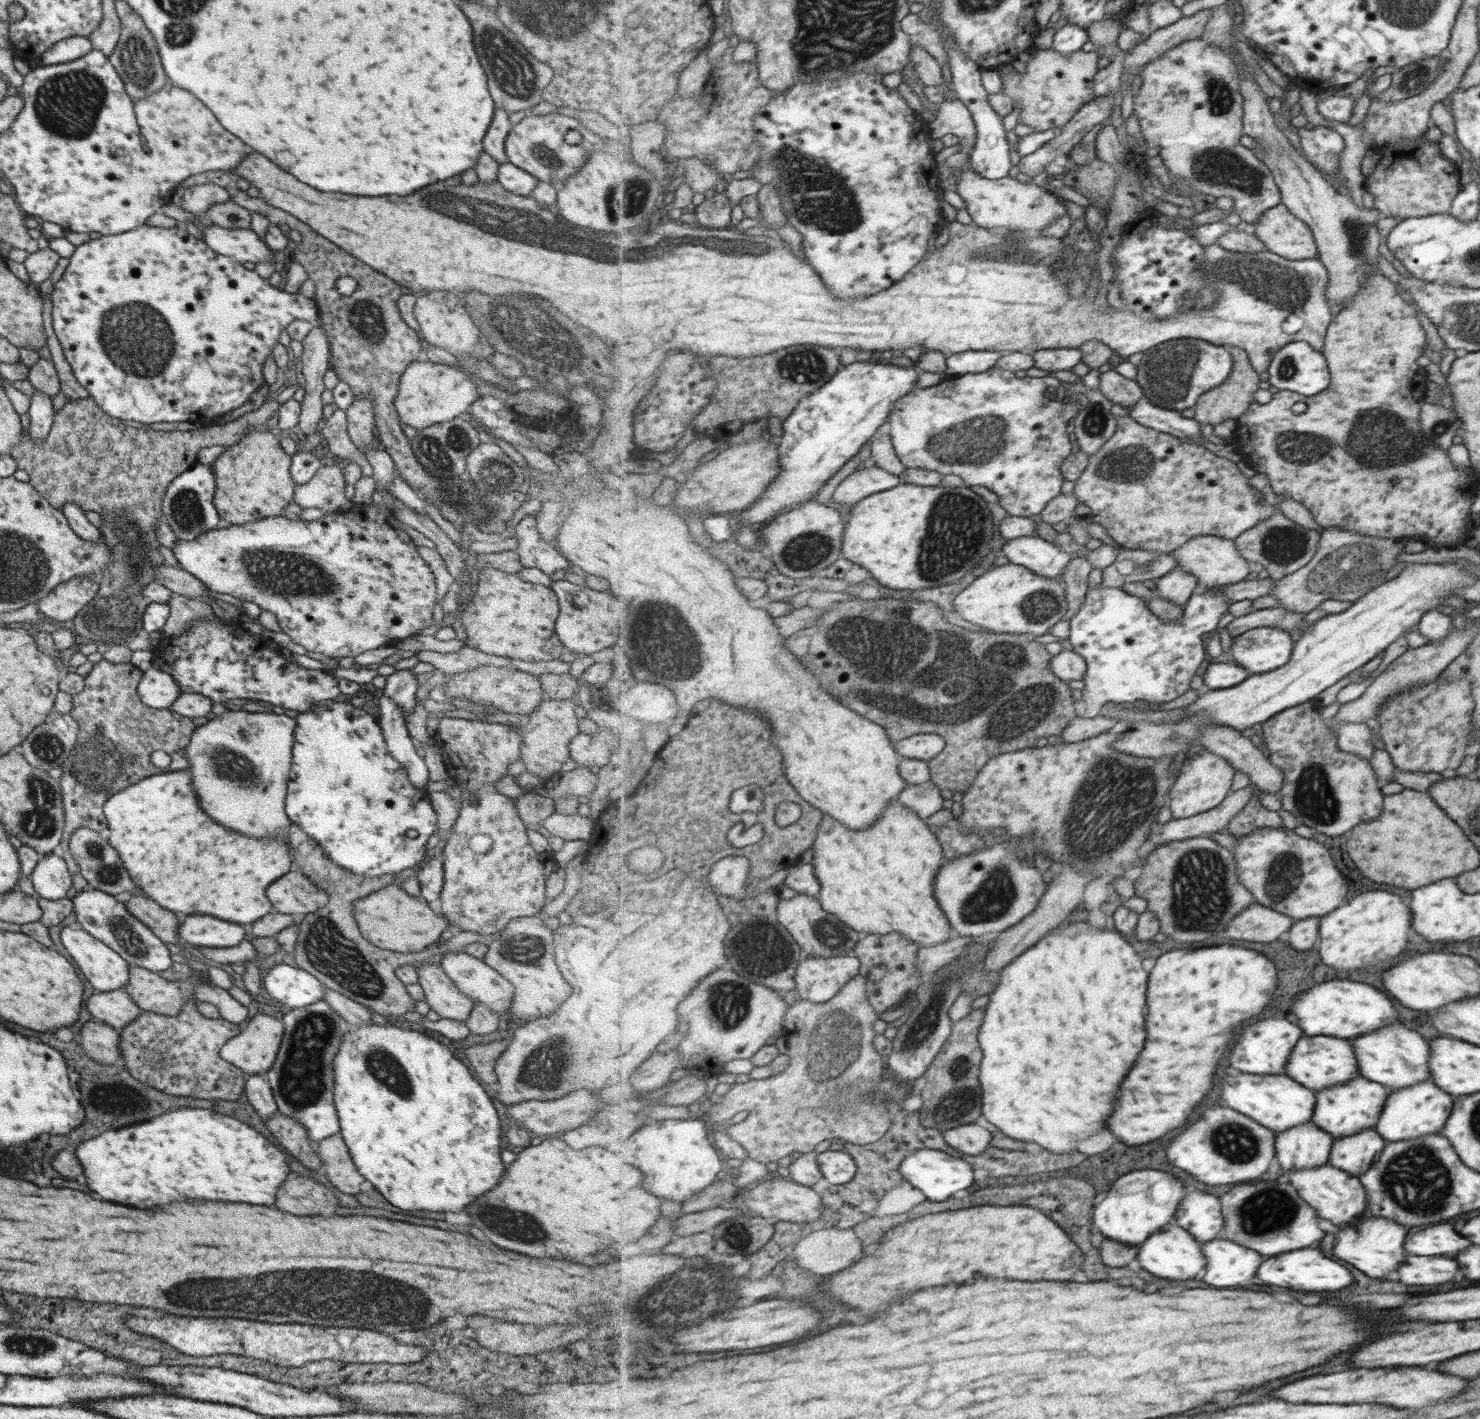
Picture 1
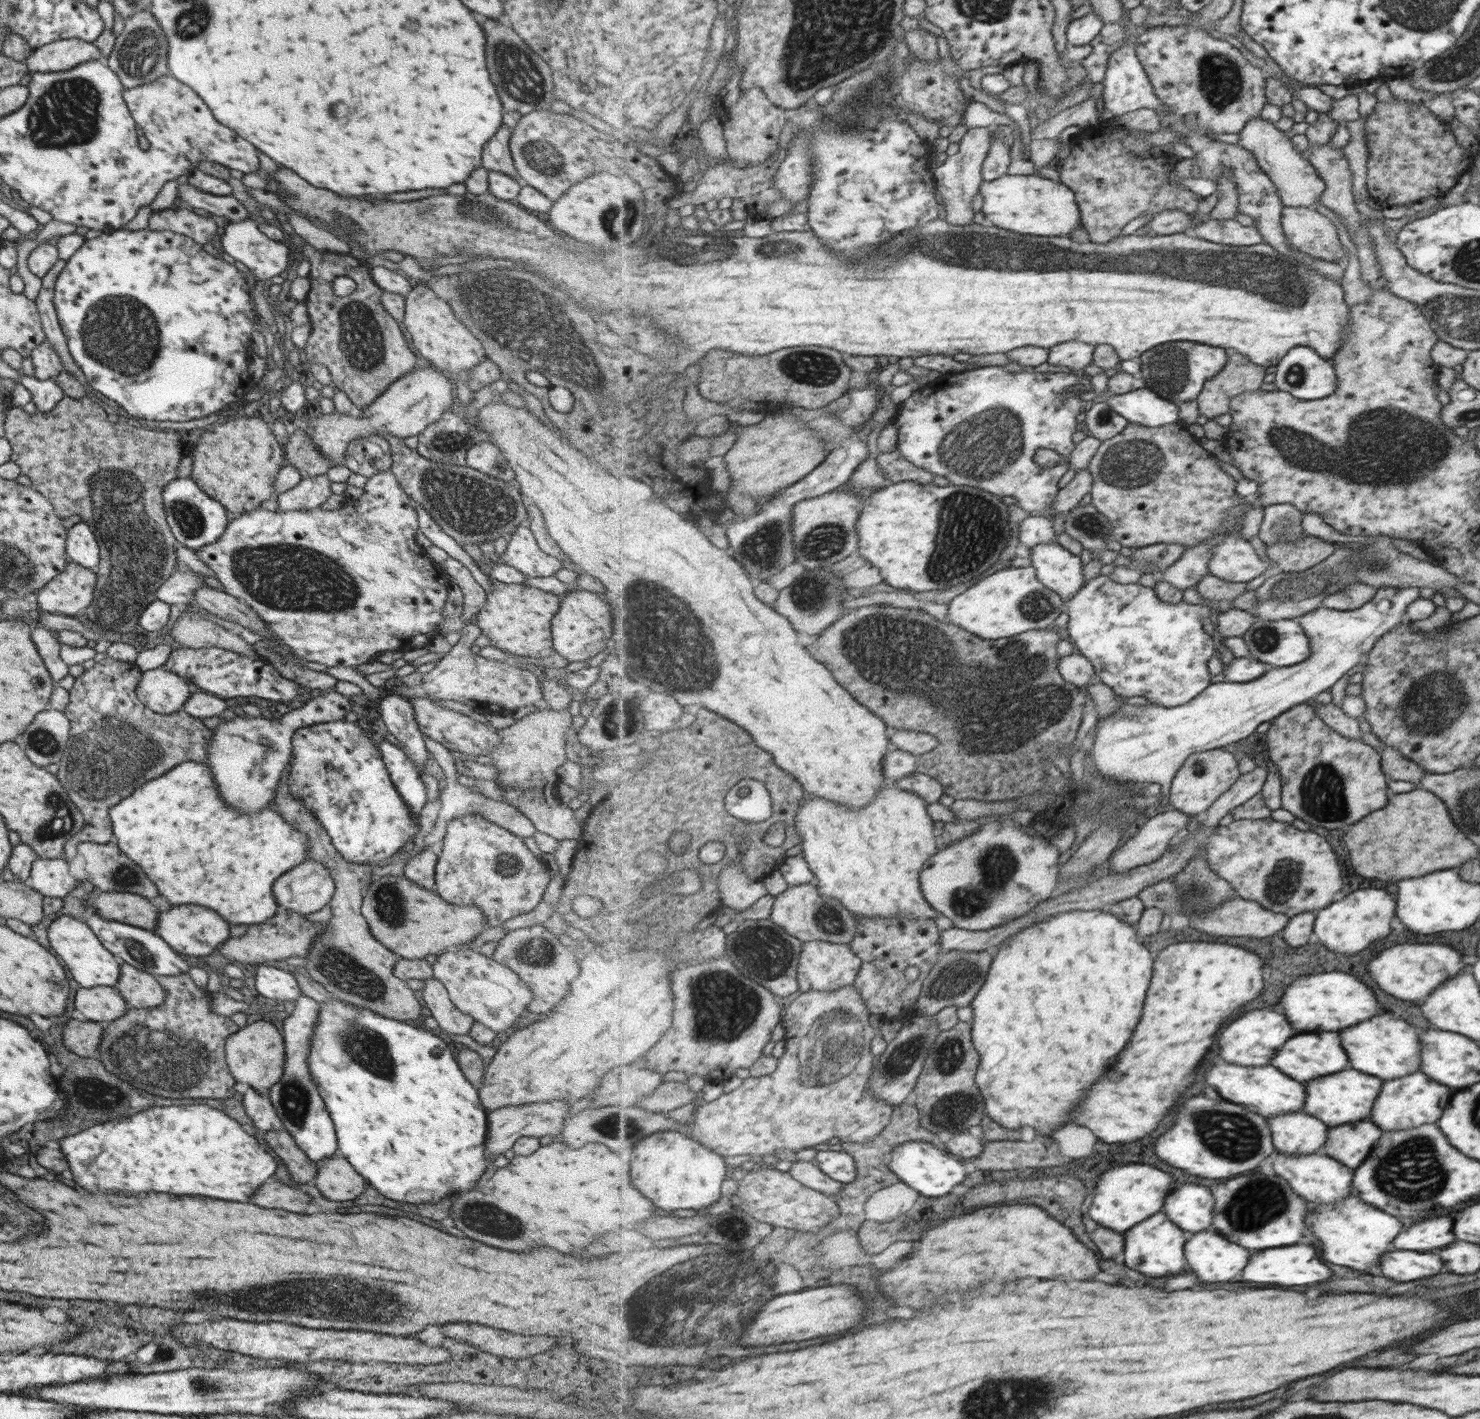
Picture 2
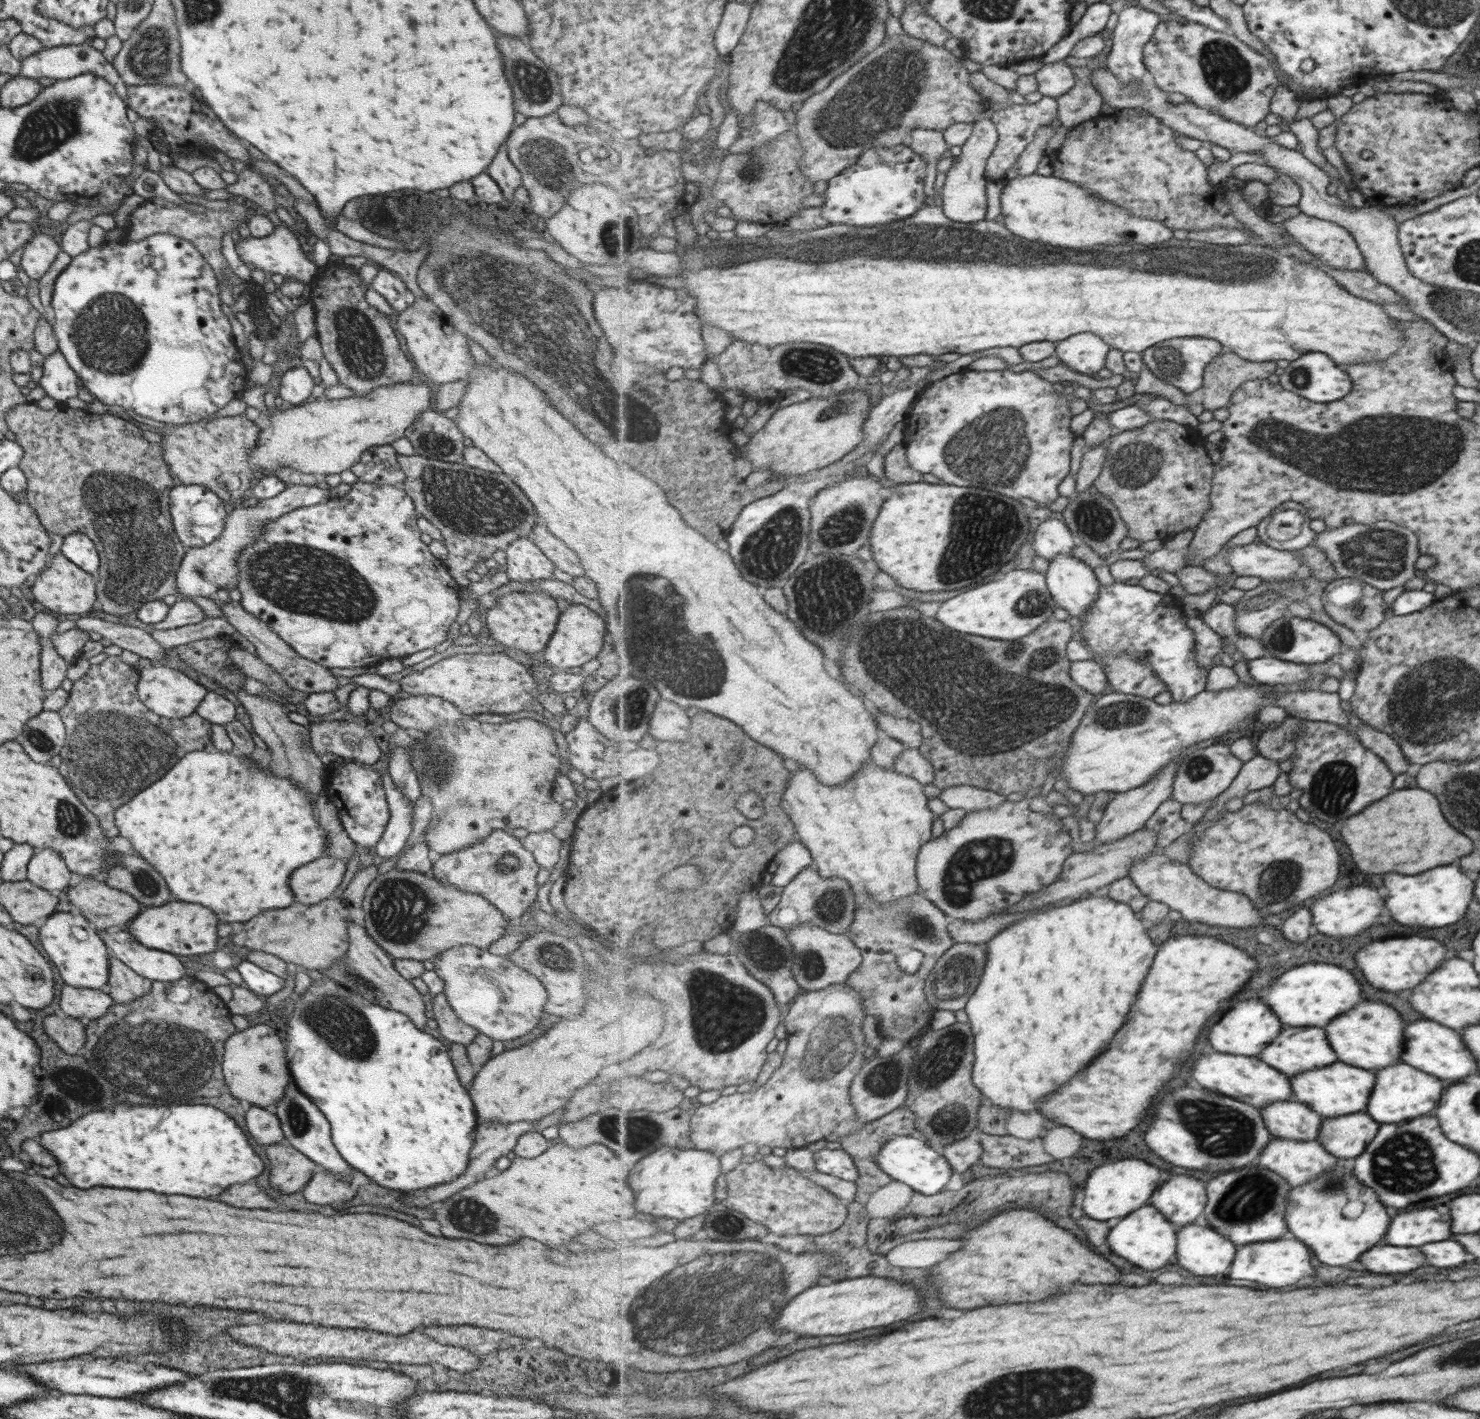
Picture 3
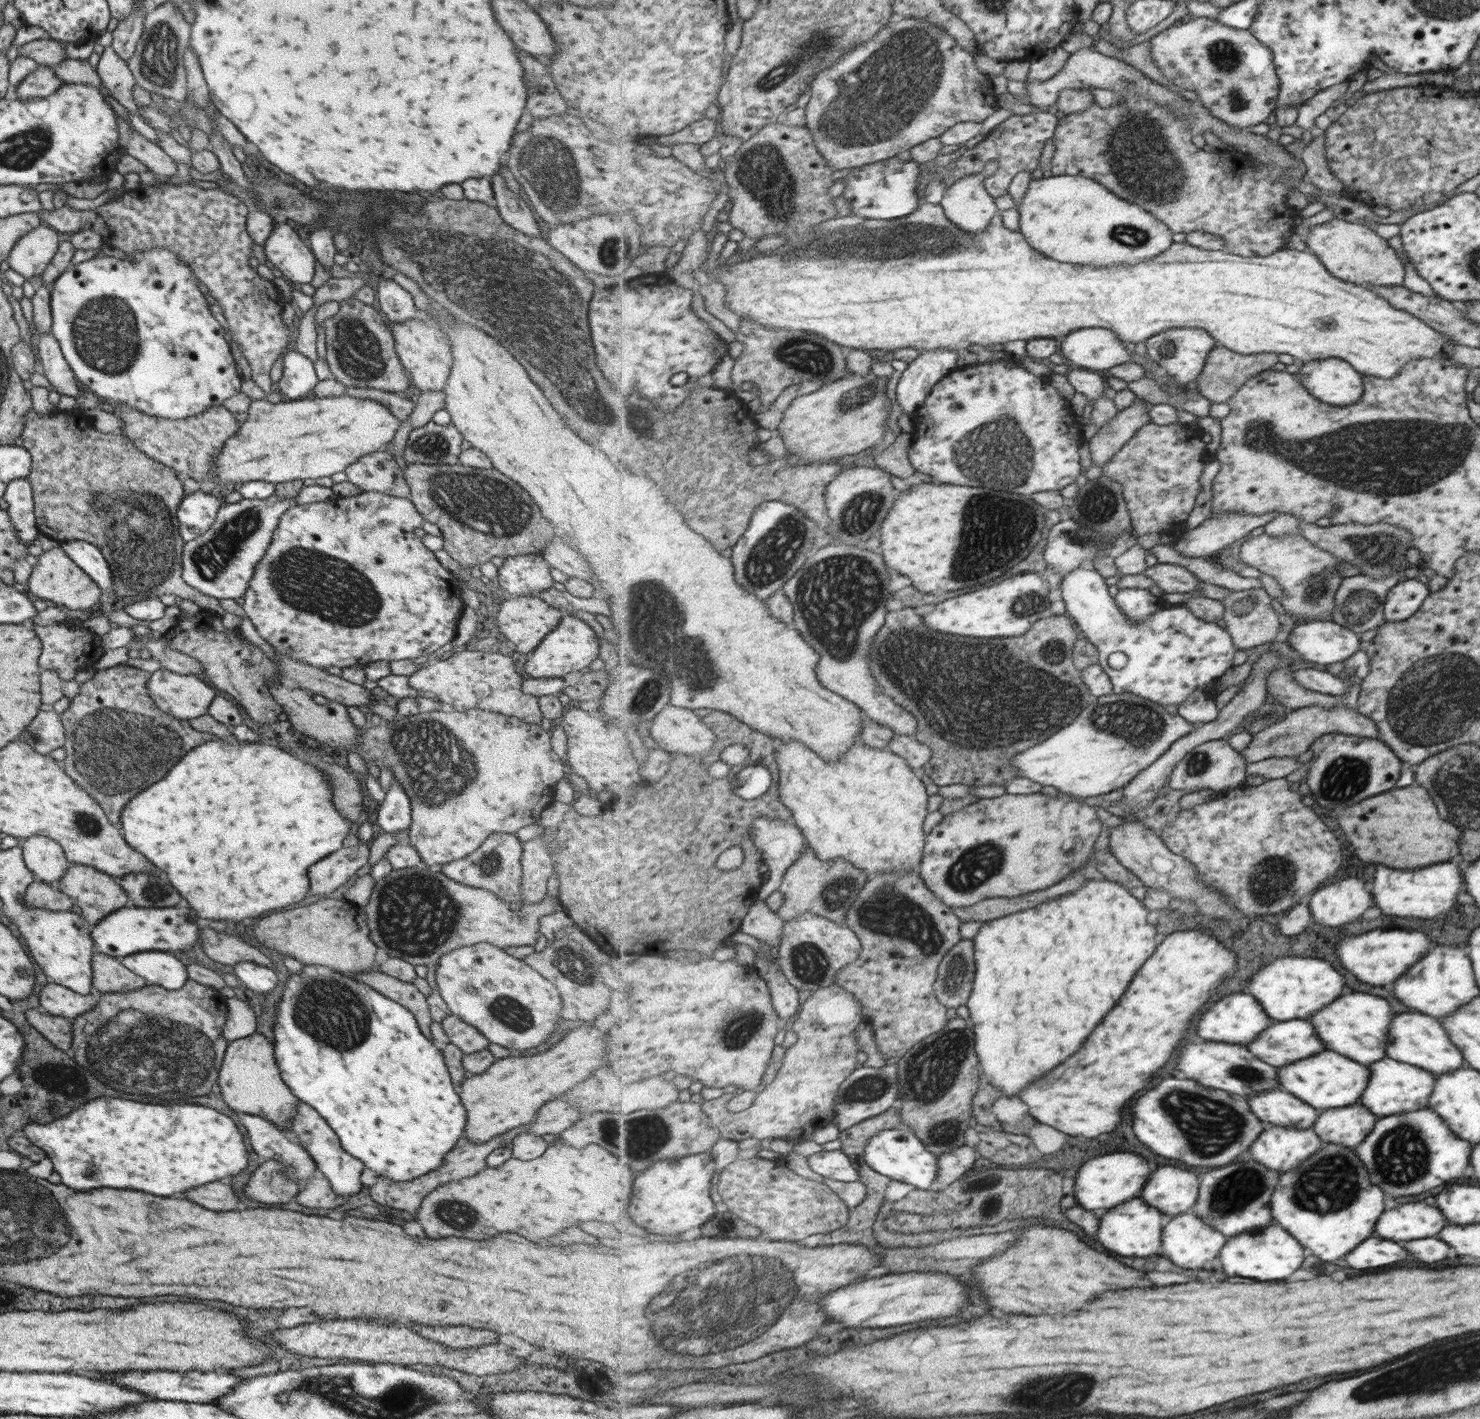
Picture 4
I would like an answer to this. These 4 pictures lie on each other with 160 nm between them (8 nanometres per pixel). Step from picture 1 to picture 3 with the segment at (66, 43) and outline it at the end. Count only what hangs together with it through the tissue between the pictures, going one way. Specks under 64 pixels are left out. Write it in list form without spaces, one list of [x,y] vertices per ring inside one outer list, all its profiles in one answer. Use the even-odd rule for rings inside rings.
[[[87,43],[44,47],[39,52],[35,51],[20,61],[19,75],[31,79],[45,77],[54,78],[54,80],[65,80],[86,72],[93,73],[95,76],[109,81],[109,84],[113,85],[115,92],[126,104],[126,84],[122,81],[122,78],[117,74],[113,66],[111,66],[111,63],[105,60],[102,51],[98,51]]]

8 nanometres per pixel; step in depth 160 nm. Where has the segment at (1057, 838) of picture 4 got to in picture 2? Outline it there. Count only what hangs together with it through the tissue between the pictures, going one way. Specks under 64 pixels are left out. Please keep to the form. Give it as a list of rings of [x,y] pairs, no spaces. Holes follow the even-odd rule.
[[[1012,819],[983,824],[977,832],[963,840],[941,845],[935,857],[925,863],[921,870],[921,885],[925,898],[939,914],[952,921],[952,926],[974,931],[991,930],[1007,922],[1019,919],[1035,909],[1040,903],[1055,894],[1062,864],[1059,864],[1059,850],[1049,844],[1047,835],[1029,836],[1023,827]]]

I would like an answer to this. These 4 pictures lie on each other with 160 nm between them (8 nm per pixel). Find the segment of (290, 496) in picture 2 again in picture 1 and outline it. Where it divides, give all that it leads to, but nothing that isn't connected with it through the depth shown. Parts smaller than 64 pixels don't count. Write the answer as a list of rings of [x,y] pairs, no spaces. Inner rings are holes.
[[[321,465],[317,472],[305,483],[296,486],[291,503],[301,509],[315,508],[331,513],[347,513],[353,509],[353,503],[343,494],[345,481],[337,465]]]

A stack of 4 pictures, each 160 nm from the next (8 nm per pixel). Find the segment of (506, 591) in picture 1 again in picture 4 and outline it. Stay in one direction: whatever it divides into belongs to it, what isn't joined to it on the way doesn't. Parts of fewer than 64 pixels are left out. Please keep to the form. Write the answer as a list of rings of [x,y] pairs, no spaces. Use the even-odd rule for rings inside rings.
[[[519,595],[507,597],[498,604],[498,611],[493,616],[493,621],[498,630],[498,636],[510,646],[511,649],[521,654],[530,653],[543,640],[544,636],[551,632],[560,621],[564,611],[547,605],[539,597],[526,597]]]

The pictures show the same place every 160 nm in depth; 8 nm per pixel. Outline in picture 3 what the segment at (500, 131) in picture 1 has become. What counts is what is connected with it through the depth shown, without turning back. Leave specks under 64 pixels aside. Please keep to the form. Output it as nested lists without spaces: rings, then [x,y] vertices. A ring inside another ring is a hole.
[[[503,144],[499,146],[491,164],[487,166],[487,174],[497,183],[502,195],[510,203],[512,194],[520,185],[521,179],[519,171],[508,160],[506,146],[503,146]]]

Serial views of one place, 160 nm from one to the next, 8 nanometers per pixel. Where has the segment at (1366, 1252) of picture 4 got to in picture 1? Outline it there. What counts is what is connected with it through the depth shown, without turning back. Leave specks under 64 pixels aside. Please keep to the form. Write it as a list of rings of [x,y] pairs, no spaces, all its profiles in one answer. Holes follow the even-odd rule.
[[[1409,1256],[1409,1264],[1401,1268],[1399,1280],[1409,1286],[1445,1284],[1453,1278],[1455,1270],[1457,1270],[1455,1260],[1439,1256]]]

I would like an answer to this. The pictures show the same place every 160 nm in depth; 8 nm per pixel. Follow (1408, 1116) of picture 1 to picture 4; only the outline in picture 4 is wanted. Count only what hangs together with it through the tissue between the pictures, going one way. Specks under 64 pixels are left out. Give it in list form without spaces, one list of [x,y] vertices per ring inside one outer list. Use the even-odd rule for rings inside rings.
[[[1379,1060],[1377,1064],[1373,1064],[1373,1068],[1369,1068],[1369,1082],[1367,1088],[1361,1094],[1361,1104],[1365,1108],[1369,1108],[1369,1112],[1377,1114],[1377,1116],[1391,1116],[1391,1114],[1399,1114],[1399,1112],[1413,1112],[1424,1108],[1428,1104],[1427,1096],[1432,1094],[1433,1076],[1425,1070],[1413,1068],[1409,1064],[1397,1062],[1397,1060]]]

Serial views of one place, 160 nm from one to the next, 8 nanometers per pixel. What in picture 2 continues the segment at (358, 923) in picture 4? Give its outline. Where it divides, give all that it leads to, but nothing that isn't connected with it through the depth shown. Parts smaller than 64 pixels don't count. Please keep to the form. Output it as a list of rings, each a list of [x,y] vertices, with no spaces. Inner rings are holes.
[[[281,910],[283,910],[281,914],[274,914],[269,920],[251,925],[255,928],[249,928],[245,936],[233,938],[229,936],[227,942],[221,944],[216,951],[223,958],[227,958],[236,964],[283,964],[283,960],[291,956],[303,959],[316,936],[328,929],[326,922],[311,922],[305,919],[303,914]]]

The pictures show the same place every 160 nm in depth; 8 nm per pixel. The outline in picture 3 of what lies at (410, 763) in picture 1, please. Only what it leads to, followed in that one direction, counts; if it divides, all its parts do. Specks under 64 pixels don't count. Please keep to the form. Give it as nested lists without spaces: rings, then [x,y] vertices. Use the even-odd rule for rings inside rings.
[[[388,772],[382,774],[380,779],[390,817],[381,839],[375,845],[375,854],[383,858],[384,864],[389,866],[405,848],[405,841],[411,832],[411,810],[414,802],[409,802],[403,793],[398,791]]]

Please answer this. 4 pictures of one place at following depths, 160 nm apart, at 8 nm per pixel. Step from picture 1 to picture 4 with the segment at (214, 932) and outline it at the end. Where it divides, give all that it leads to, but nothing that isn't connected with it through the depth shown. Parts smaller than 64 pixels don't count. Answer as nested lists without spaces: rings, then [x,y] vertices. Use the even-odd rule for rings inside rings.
[[[125,906],[104,916],[90,930],[95,952],[107,956],[129,956],[141,951],[189,950],[198,942],[197,926],[189,918],[189,908],[137,908]]]

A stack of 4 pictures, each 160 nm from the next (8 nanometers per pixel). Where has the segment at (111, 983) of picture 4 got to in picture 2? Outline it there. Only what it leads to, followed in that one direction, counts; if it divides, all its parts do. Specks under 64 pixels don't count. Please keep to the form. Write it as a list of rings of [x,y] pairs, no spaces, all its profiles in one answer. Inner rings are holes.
[[[119,961],[119,977],[114,988],[127,1006],[133,1008],[152,1008],[164,1001],[164,990],[156,978],[146,972]]]

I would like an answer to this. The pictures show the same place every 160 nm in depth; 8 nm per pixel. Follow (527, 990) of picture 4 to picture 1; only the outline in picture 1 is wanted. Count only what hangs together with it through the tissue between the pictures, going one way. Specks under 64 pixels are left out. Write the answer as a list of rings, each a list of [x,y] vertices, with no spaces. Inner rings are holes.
[[[448,952],[440,960],[443,974],[473,1002],[487,1005],[498,1018],[508,1012],[514,988],[482,959],[467,953]]]

